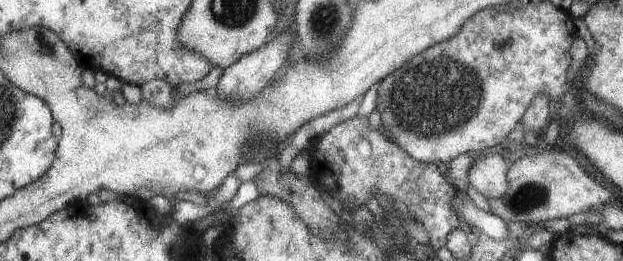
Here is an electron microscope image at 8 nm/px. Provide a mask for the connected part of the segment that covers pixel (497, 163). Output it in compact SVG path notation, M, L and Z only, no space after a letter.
M480 153L468 172L469 185L485 199L502 196L507 187L506 162L499 154Z

